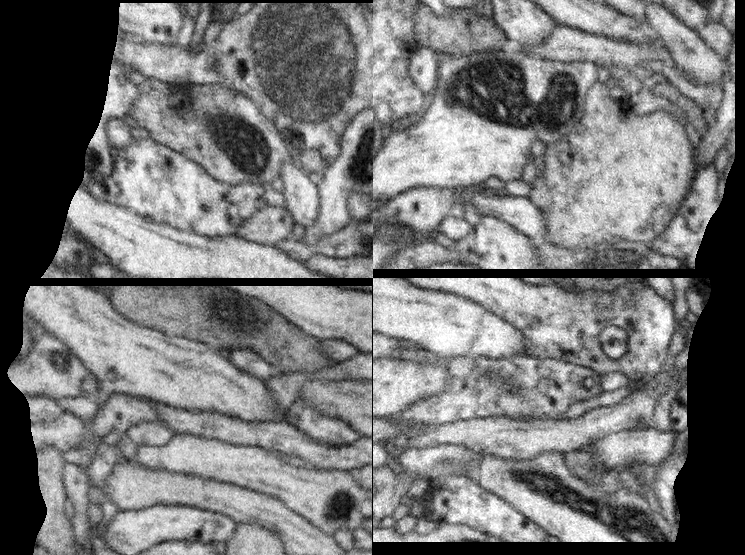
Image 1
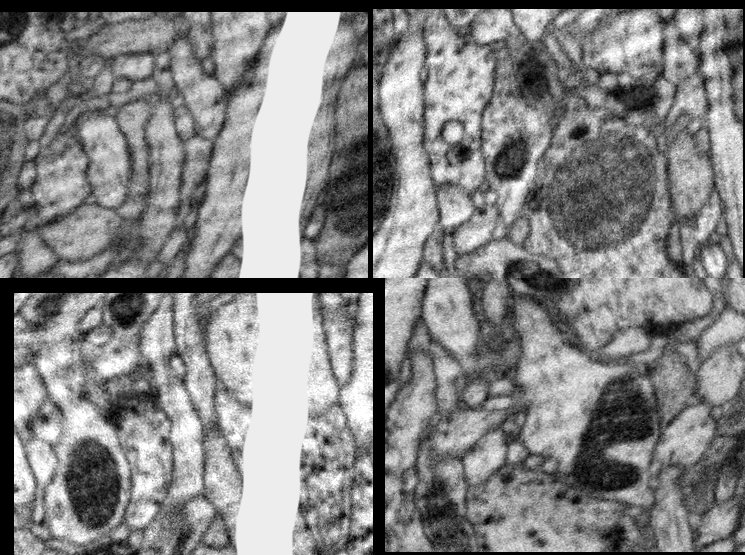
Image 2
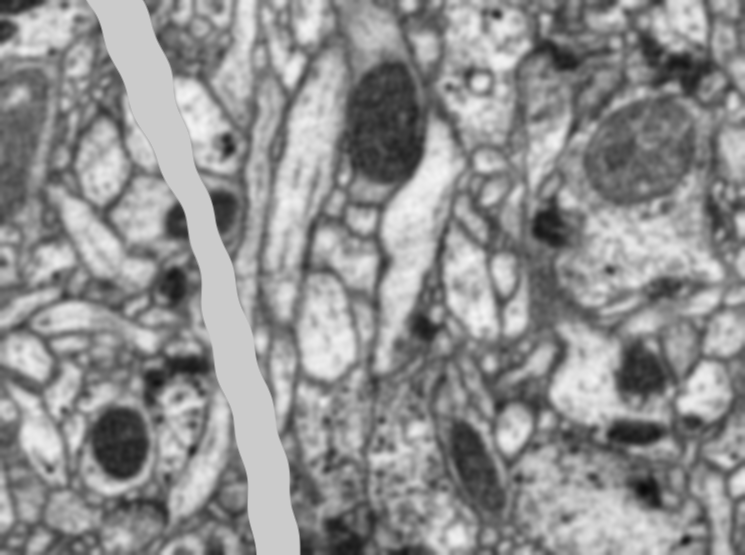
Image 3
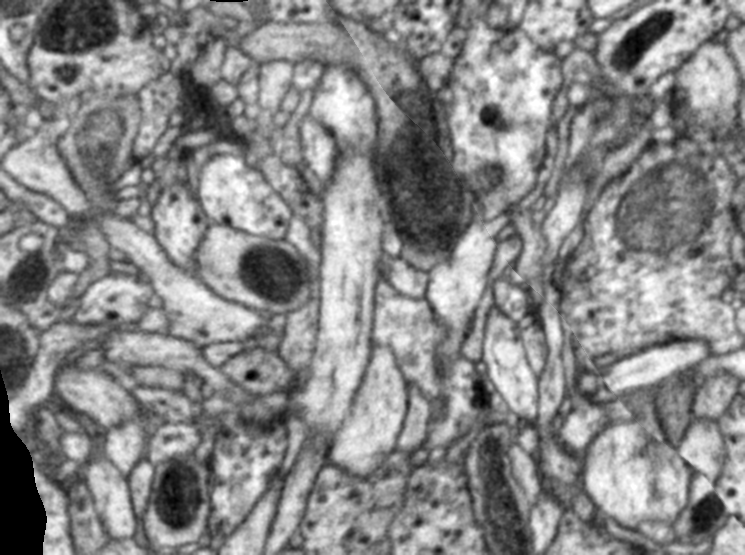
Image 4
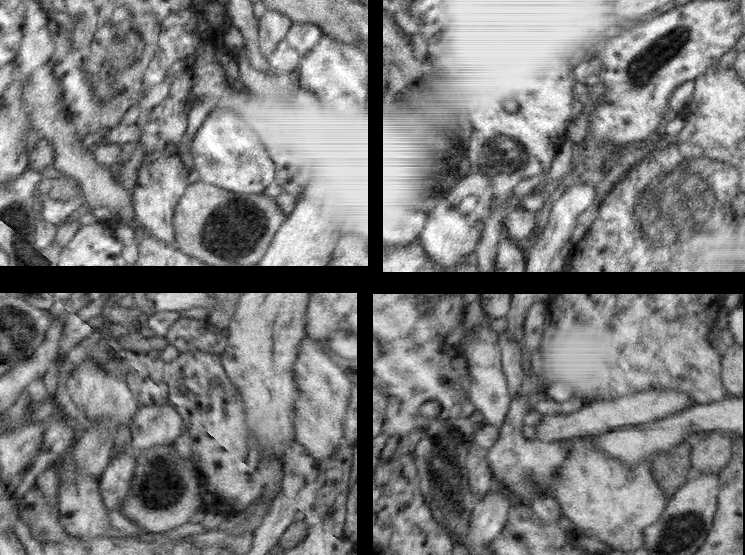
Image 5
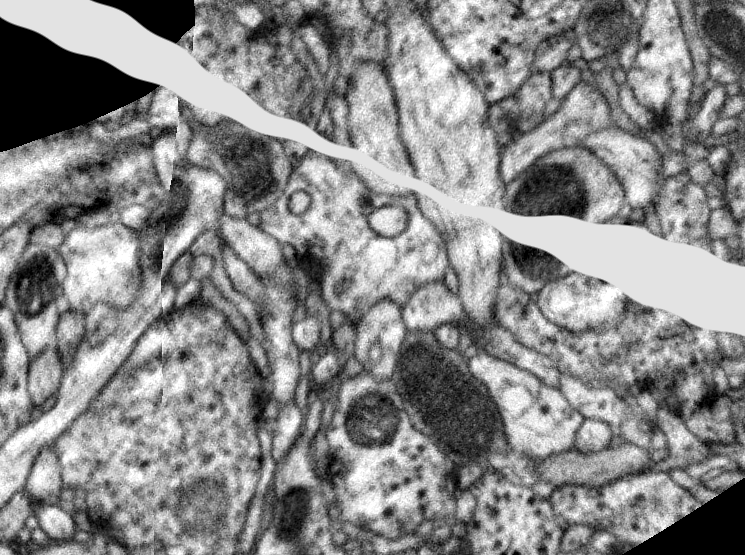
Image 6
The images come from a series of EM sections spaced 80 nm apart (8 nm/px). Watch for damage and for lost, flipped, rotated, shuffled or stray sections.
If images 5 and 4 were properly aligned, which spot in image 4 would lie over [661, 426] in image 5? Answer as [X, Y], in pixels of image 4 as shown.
[664, 383]

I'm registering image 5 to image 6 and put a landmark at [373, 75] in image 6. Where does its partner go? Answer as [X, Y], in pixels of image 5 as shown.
[314, 455]

